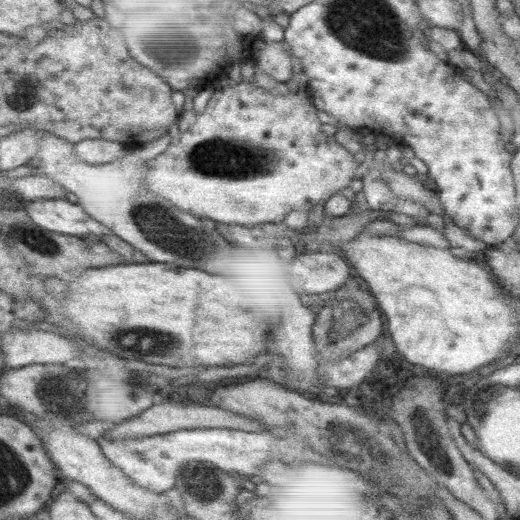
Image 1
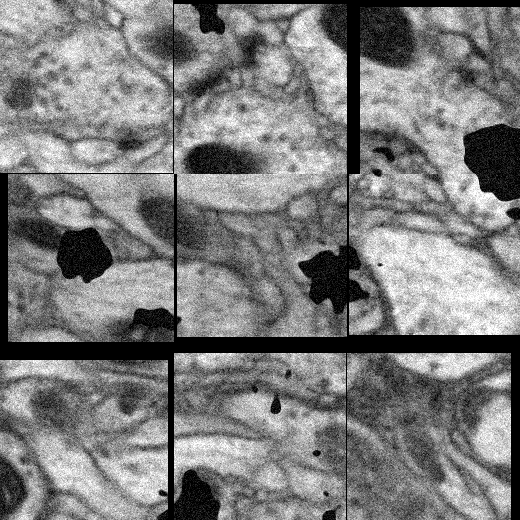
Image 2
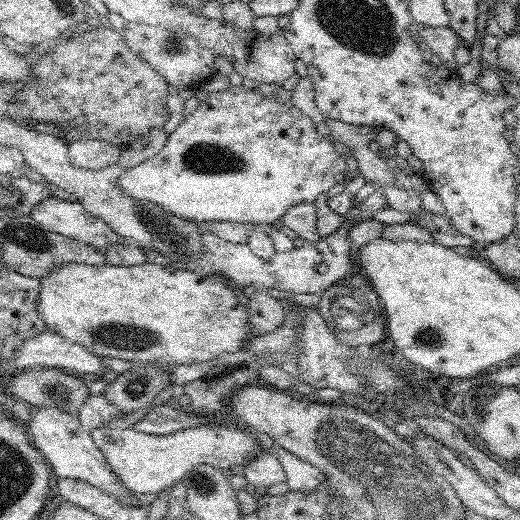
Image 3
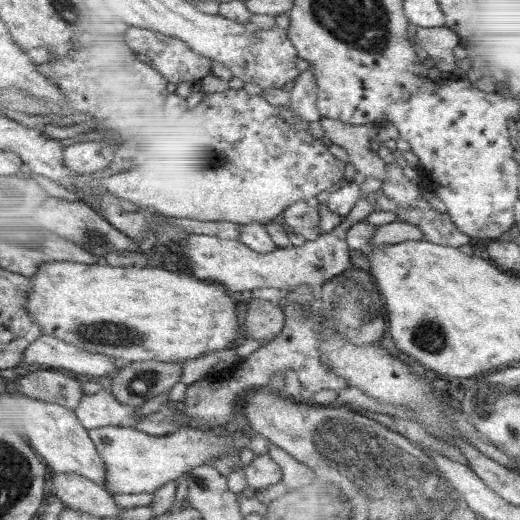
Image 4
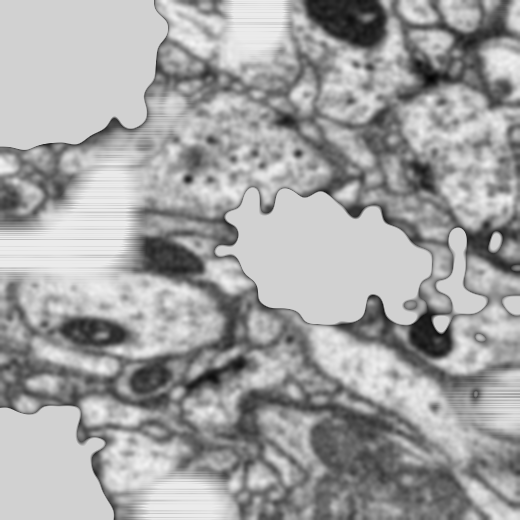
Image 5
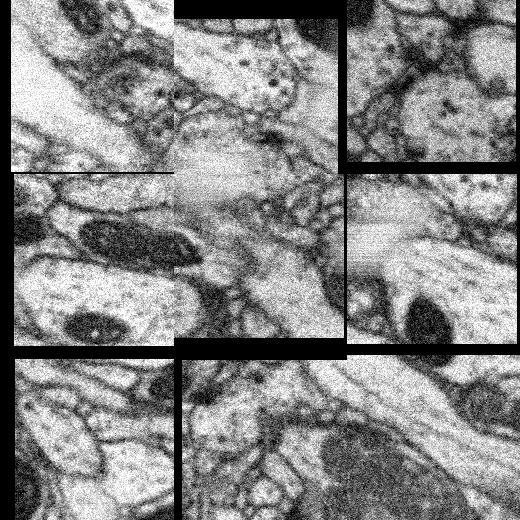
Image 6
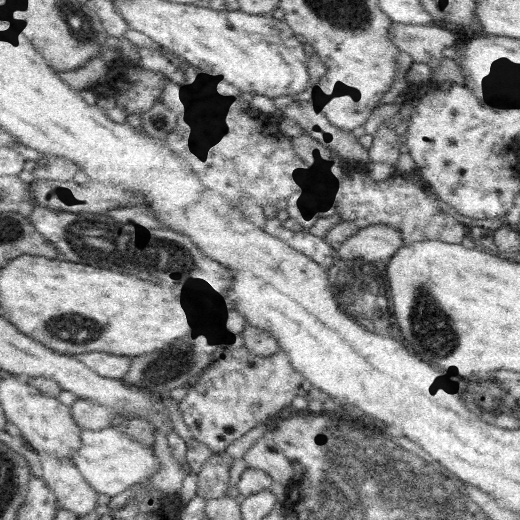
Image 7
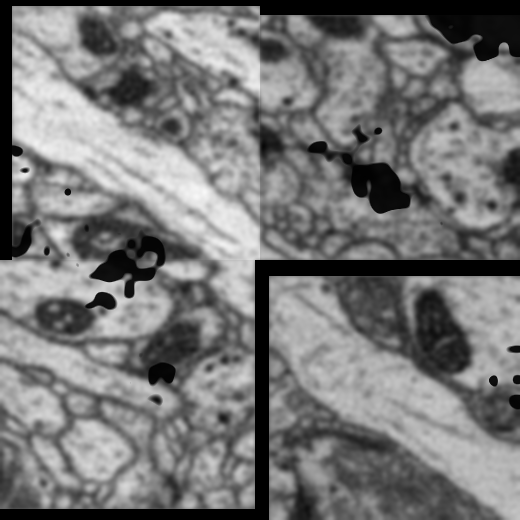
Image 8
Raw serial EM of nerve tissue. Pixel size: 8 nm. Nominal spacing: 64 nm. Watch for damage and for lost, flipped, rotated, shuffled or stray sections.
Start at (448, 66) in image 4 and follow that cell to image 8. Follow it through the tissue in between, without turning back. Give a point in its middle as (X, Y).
(421, 57)

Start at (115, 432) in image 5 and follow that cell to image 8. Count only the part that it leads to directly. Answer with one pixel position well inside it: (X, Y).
(98, 452)

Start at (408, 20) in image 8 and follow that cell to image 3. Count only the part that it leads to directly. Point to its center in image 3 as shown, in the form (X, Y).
(429, 10)

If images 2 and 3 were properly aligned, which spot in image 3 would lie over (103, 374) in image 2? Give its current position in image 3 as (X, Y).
(109, 361)

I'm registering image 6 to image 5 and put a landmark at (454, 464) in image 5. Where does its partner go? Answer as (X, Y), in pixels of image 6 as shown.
(453, 472)

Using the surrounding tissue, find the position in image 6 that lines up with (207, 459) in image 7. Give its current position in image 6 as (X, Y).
(215, 472)

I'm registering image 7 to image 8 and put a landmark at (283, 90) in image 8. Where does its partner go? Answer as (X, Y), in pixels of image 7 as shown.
(283, 76)

